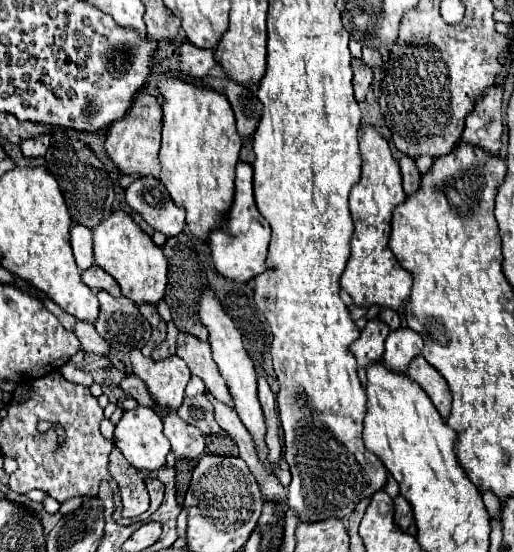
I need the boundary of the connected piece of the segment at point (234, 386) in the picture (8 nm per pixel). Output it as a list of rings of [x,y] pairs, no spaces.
[[[208,290],[202,298],[200,298],[200,322],[208,328],[210,332],[210,346],[212,346],[212,356],[218,364],[218,370],[228,386],[228,392],[232,394],[232,402],[234,402],[234,408],[240,416],[240,420],[244,422],[246,430],[252,434],[252,440],[254,440],[254,446],[256,446],[256,454],[260,454],[260,462],[264,462],[264,466],[268,466],[268,472],[272,476],[278,474],[278,466],[274,466],[270,460],[268,460],[268,446],[266,446],[266,420],[264,420],[264,412],[262,412],[262,406],[258,402],[258,394],[256,394],[256,370],[254,370],[254,364],[248,356],[248,352],[244,350],[244,344],[242,344],[242,336],[240,332],[236,330],[232,318],[222,310],[220,302],[214,298],[214,292]]]

